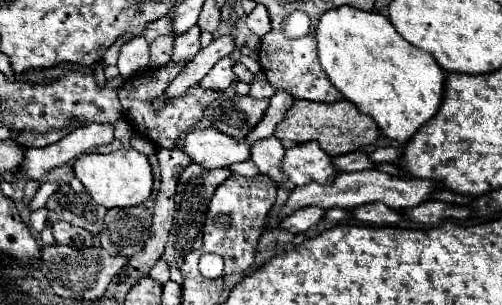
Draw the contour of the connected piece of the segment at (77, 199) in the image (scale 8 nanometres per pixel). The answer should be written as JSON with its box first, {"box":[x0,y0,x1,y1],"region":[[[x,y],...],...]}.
{"box":[46,184,106,234],"region":[[[62,184],[46,202],[48,224],[64,220],[72,226],[82,226],[92,234],[102,230],[106,208],[96,204],[88,192],[76,194],[68,184]]]}

